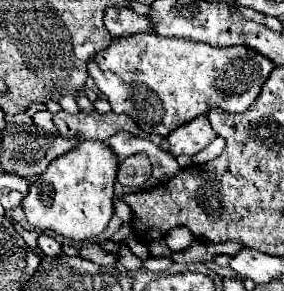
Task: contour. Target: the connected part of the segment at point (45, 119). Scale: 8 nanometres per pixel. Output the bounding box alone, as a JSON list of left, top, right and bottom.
[33,110,57,134]

